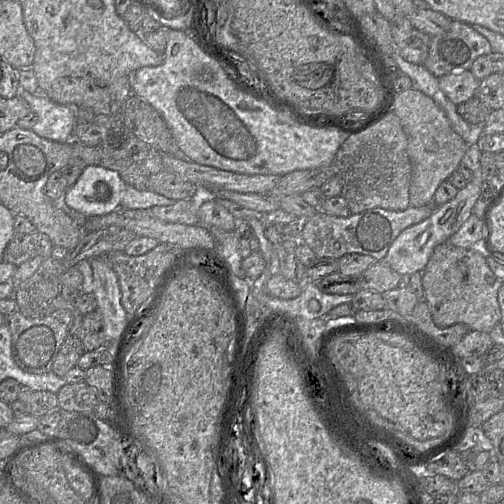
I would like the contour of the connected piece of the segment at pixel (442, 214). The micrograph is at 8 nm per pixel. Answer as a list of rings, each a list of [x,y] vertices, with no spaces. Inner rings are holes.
[[[477,145],[468,146],[461,161],[472,171],[472,179],[463,189],[458,191],[453,199],[442,205],[433,207],[433,212],[428,218],[404,229],[391,244],[384,259],[380,261],[385,261],[404,278],[409,277],[415,272],[422,272],[424,270],[435,247],[445,243],[473,214],[473,207],[480,196],[483,182],[480,164],[481,153]]]

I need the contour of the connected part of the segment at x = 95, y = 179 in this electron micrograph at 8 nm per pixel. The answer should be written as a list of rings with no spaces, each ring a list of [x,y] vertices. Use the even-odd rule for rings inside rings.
[[[86,166],[75,184],[66,190],[62,199],[62,204],[87,217],[106,215],[121,207],[125,186],[125,181],[117,171],[101,166]],[[101,182],[107,184],[109,187],[109,198],[102,201],[97,199],[96,189],[97,184]]]

